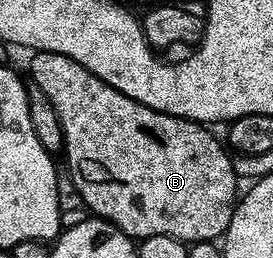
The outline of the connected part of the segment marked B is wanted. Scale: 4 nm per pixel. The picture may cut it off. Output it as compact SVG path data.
M33 52L30 57L28 79L39 85L55 108L62 126L63 157L69 163L69 176L94 217L111 221L138 241L148 236L170 236L182 242L213 242L224 237L239 196L239 177L233 168L234 157L222 141L221 145L209 136L206 125L143 106L143 102L127 98L127 94L107 86L107 82L63 54Z

